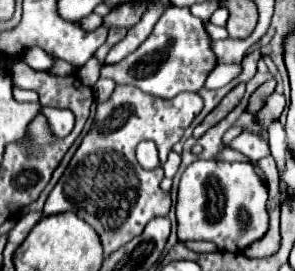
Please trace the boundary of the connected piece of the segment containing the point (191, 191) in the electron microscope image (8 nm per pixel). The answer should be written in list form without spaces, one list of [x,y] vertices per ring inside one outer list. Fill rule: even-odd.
[[[195,160],[193,164],[189,164],[181,176],[179,182],[179,196],[177,196],[177,222],[179,222],[179,242],[185,240],[205,240],[205,242],[213,242],[217,246],[219,252],[243,252],[247,246],[251,246],[253,242],[261,240],[267,230],[269,230],[269,216],[265,210],[265,202],[267,202],[267,186],[263,184],[263,180],[259,178],[259,174],[255,172],[255,168],[251,164],[243,164],[243,162],[221,162],[221,160]],[[239,208],[245,208],[251,216],[251,224],[241,230],[239,224]]]

